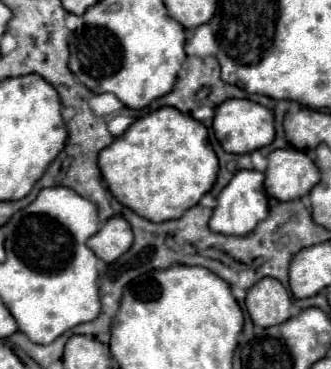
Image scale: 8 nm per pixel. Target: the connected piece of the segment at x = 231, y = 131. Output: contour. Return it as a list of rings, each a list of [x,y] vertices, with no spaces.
[[[229,99],[215,109],[213,131],[227,153],[253,153],[275,139],[273,113],[249,99]]]

